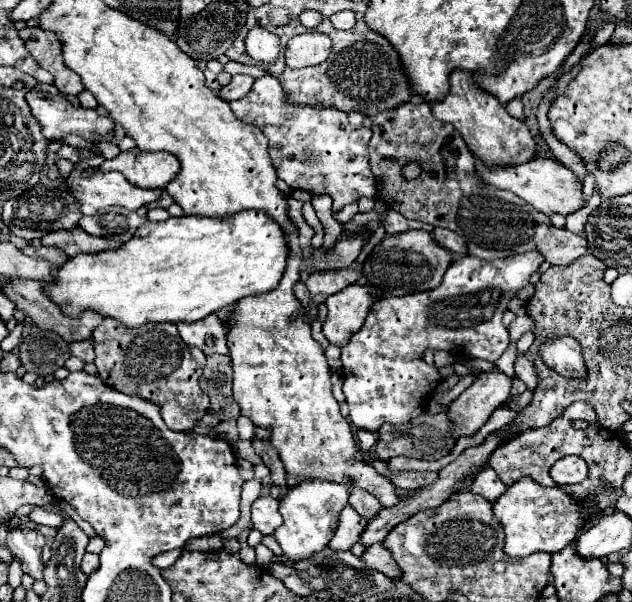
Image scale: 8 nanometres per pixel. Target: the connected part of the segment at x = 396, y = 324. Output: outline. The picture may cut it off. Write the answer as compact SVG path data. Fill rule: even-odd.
M524 252L502 260L480 260L474 256L462 256L460 260L452 262L444 274L444 280L438 288L408 296L392 296L378 300L364 326L350 336L350 340L342 346L342 372L344 372L344 394L350 406L350 422L354 428L364 428L370 432L378 432L384 422L392 424L406 424L408 420L420 416L422 402L430 390L442 380L438 368L426 364L422 354L426 350L446 350L457 354L465 350L465 357L480 358L488 362L496 362L502 352L508 348L510 338L508 330L502 324L502 314L508 310L510 298L518 294L530 280L530 276L540 268L544 256L540 252Z

